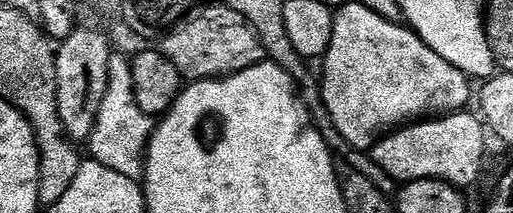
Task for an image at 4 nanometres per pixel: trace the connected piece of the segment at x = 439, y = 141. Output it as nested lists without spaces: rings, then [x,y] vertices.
[[[463,109],[453,115],[430,117],[399,127],[397,131],[382,136],[369,148],[368,154],[374,158],[376,165],[380,165],[380,169],[384,169],[384,173],[388,173],[388,177],[398,180],[399,184],[439,179],[454,187],[470,189],[481,177],[482,166],[486,163],[487,131],[483,120],[470,113]]]

